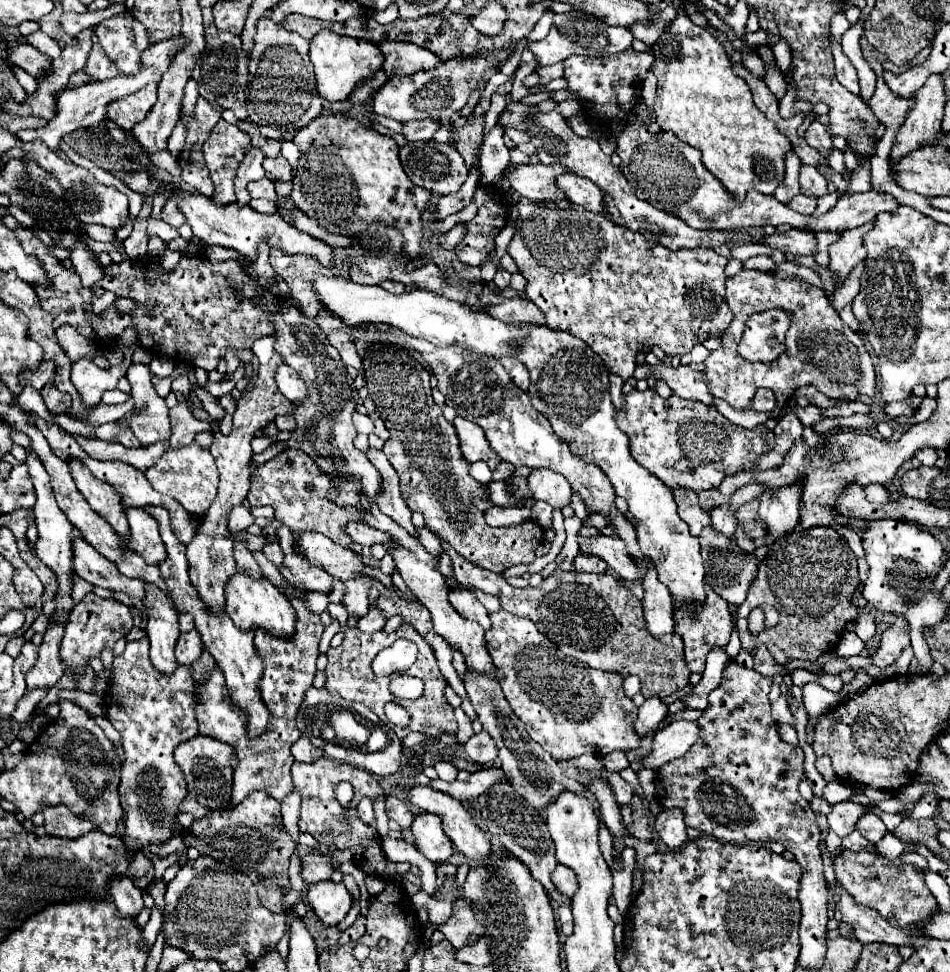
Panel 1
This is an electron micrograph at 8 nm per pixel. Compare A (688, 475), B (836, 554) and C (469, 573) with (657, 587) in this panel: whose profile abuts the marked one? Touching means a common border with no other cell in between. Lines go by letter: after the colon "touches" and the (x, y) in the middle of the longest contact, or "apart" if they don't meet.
A: apart
B: apart
C: touches (646, 627)

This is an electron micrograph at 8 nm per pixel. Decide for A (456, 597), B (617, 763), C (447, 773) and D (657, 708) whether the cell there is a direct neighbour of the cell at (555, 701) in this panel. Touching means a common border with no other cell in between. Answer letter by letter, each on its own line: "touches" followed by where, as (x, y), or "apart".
A: touches (490, 621)
B: touches (613, 751)
C: apart
D: touches (634, 723)

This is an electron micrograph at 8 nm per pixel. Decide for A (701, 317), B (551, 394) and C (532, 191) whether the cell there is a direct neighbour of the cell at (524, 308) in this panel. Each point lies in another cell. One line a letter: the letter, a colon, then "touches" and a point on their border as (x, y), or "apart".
A: touches (538, 308)
B: touches (511, 322)
C: apart

